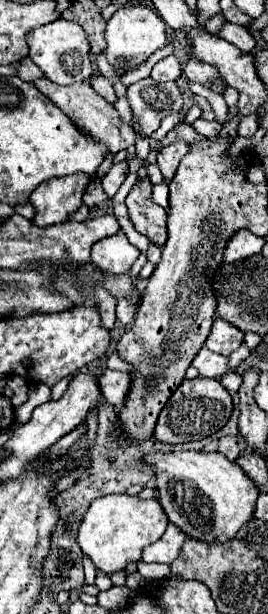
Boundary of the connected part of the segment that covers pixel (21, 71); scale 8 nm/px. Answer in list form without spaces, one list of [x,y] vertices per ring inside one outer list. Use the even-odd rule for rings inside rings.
[[[23,57],[21,61],[17,61],[17,75],[23,81],[33,81],[35,77],[41,77],[41,71],[37,69],[37,65],[29,57]]]

